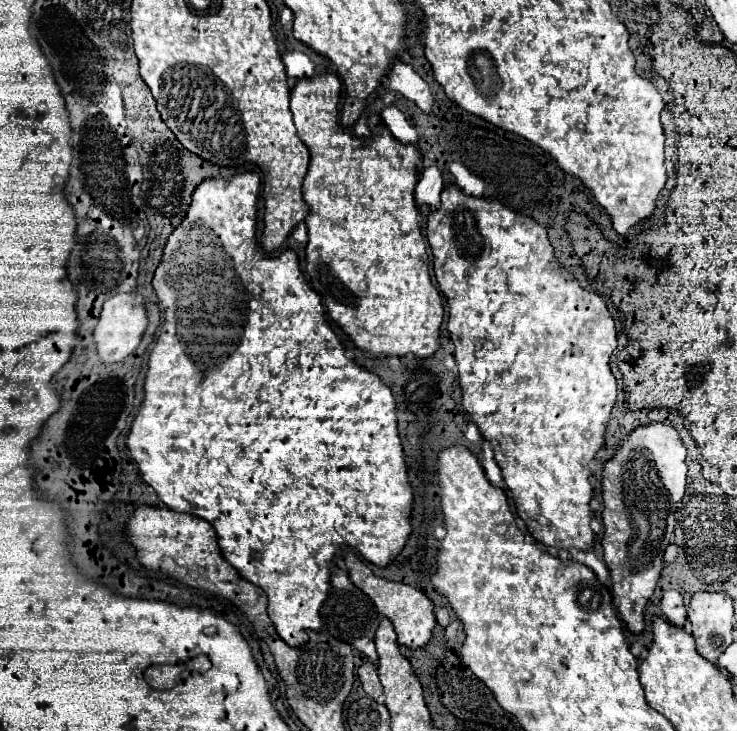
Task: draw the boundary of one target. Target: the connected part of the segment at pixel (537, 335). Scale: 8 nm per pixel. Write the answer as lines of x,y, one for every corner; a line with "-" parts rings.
448,186
442,192
442,206
434,210
428,218
428,242
434,254
434,274
436,282
442,290
442,294
448,298
448,332
450,338
456,346
454,358
458,366
458,380
462,388
462,410
472,418
472,422
478,426
480,434
488,442
498,442
492,444
494,448
494,460
498,462
502,470
502,478
510,490
510,496
516,502
516,512
524,520
528,532
532,538
544,546
552,546
552,540
556,540
556,546
570,550
590,550
594,544
594,532
590,528
590,498
592,498
592,486
590,486
590,462
596,458
598,450
606,446
604,432
608,424
610,410
616,402
618,388
616,388
616,378
612,376
610,370
610,354
616,350
616,328
614,320
604,304
604,300
598,294
590,294
580,288
576,278
558,264
554,258
552,246
546,236
546,226
540,226
536,220
512,212
500,202
484,200
484,198
472,198
466,196
462,190
456,186

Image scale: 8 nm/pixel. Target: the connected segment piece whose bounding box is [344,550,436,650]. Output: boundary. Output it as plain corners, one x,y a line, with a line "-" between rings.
350,550
344,556
346,566
350,570
350,580
374,602
376,610
380,614
384,614
392,624
394,630
398,634
398,644
406,646
406,648
422,648
428,644
428,640
432,638
432,630
436,626
436,618
434,618
434,606
432,602
426,598
424,592
408,586
408,584
400,584
400,582
390,582
384,578
378,578
372,574
372,570
368,566
364,566
364,562

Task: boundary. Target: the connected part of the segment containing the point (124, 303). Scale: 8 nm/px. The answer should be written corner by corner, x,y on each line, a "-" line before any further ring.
124,292
124,294
116,294
112,298
108,298
104,302
98,326
94,330
94,340
98,346
98,356
104,364
112,364
112,362
122,362
126,356
130,356
136,346
142,340
142,334
148,326
148,314
144,308
144,298
138,292

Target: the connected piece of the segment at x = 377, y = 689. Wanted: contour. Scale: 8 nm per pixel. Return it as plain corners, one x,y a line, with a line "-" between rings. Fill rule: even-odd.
364,662
360,668
358,668
358,676
360,676
360,682
362,682
362,688
364,692
370,696
370,698
380,698
382,694
382,684
378,680
378,674
376,674
376,666
372,662

